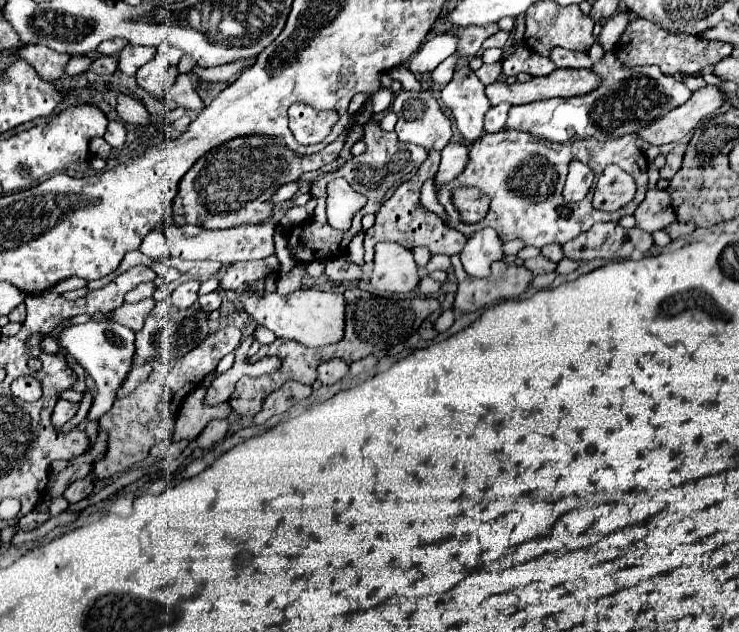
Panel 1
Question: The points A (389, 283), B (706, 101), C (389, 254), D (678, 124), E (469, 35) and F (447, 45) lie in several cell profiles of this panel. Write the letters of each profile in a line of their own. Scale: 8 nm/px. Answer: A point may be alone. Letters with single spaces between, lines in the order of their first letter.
A C
B D
E
F

